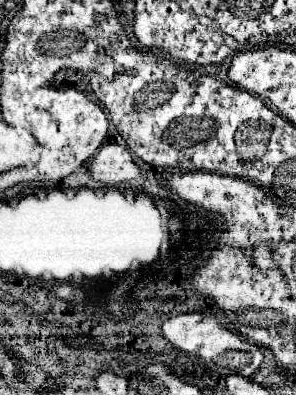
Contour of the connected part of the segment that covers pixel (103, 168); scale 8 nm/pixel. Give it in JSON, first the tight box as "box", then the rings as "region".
{"box":[91,142,143,186],"region":[[[105,142],[91,162],[91,178],[107,186],[119,186],[121,182],[129,182],[141,174],[143,172],[133,162],[129,150],[111,142]]]}

